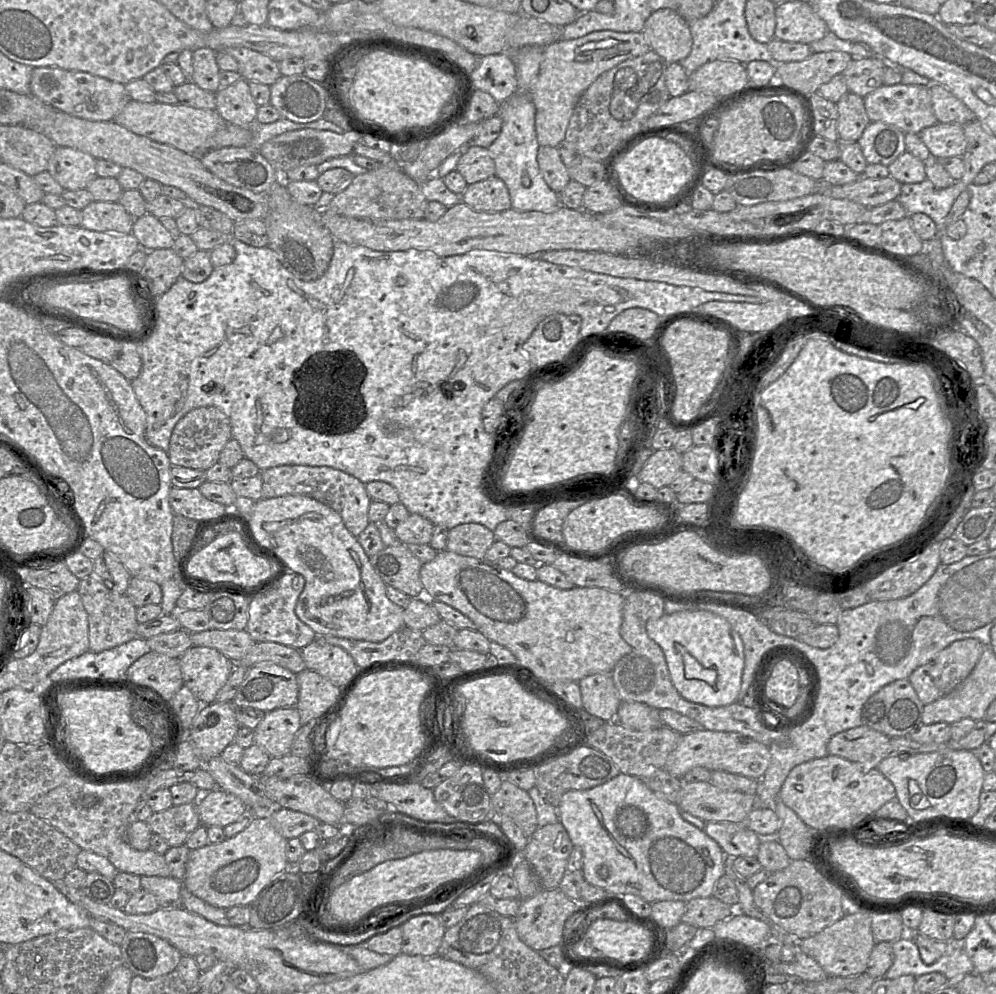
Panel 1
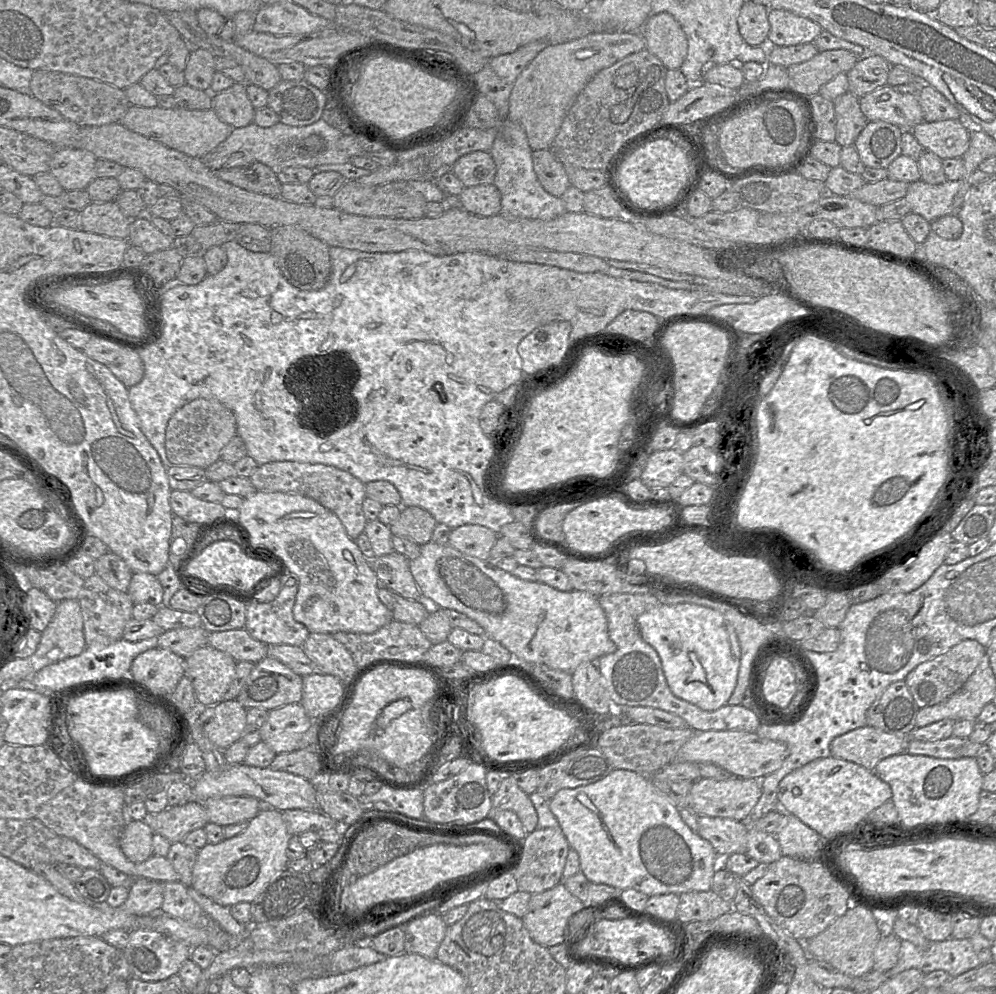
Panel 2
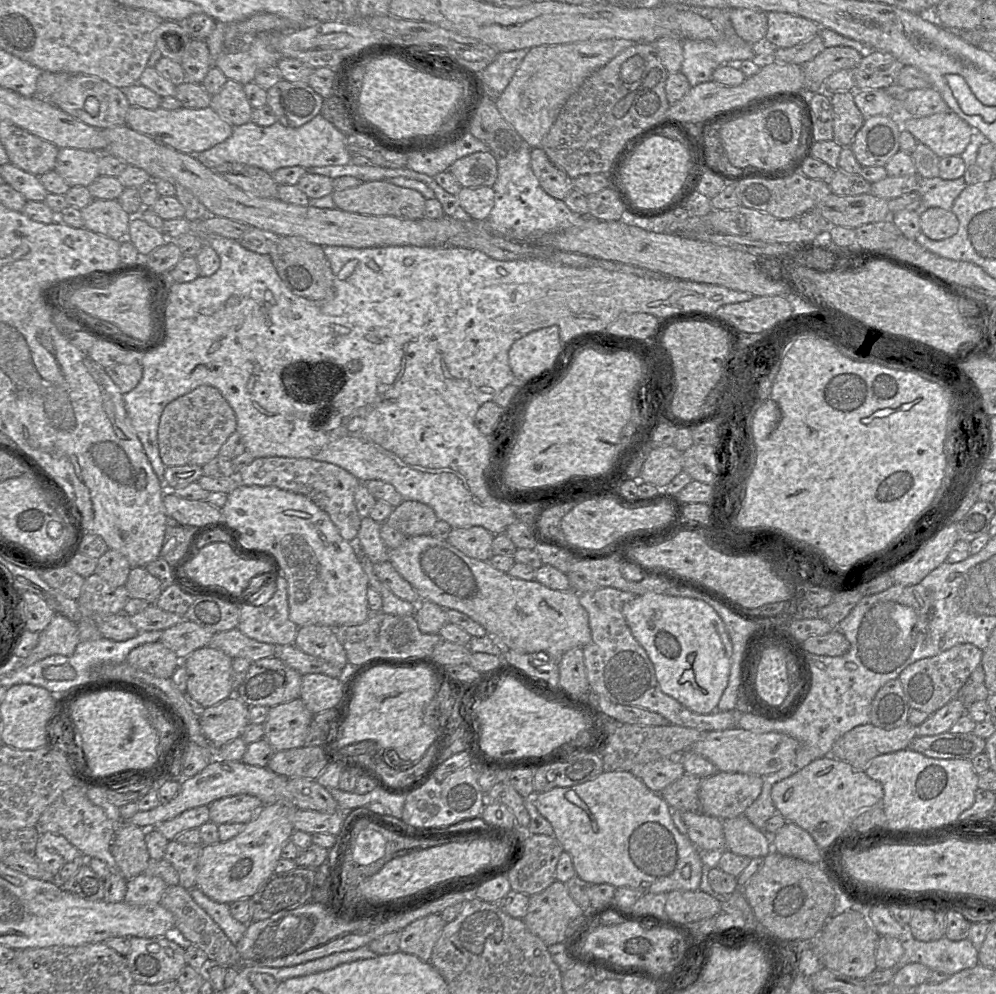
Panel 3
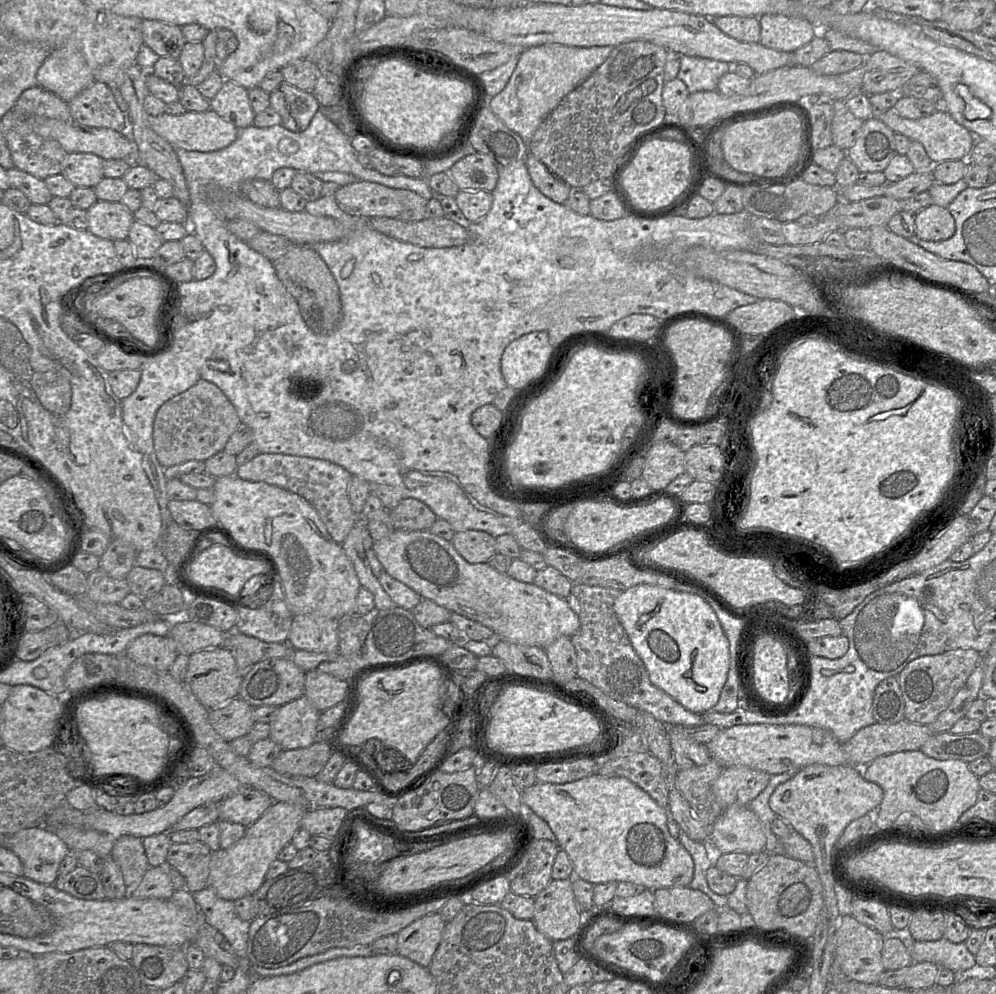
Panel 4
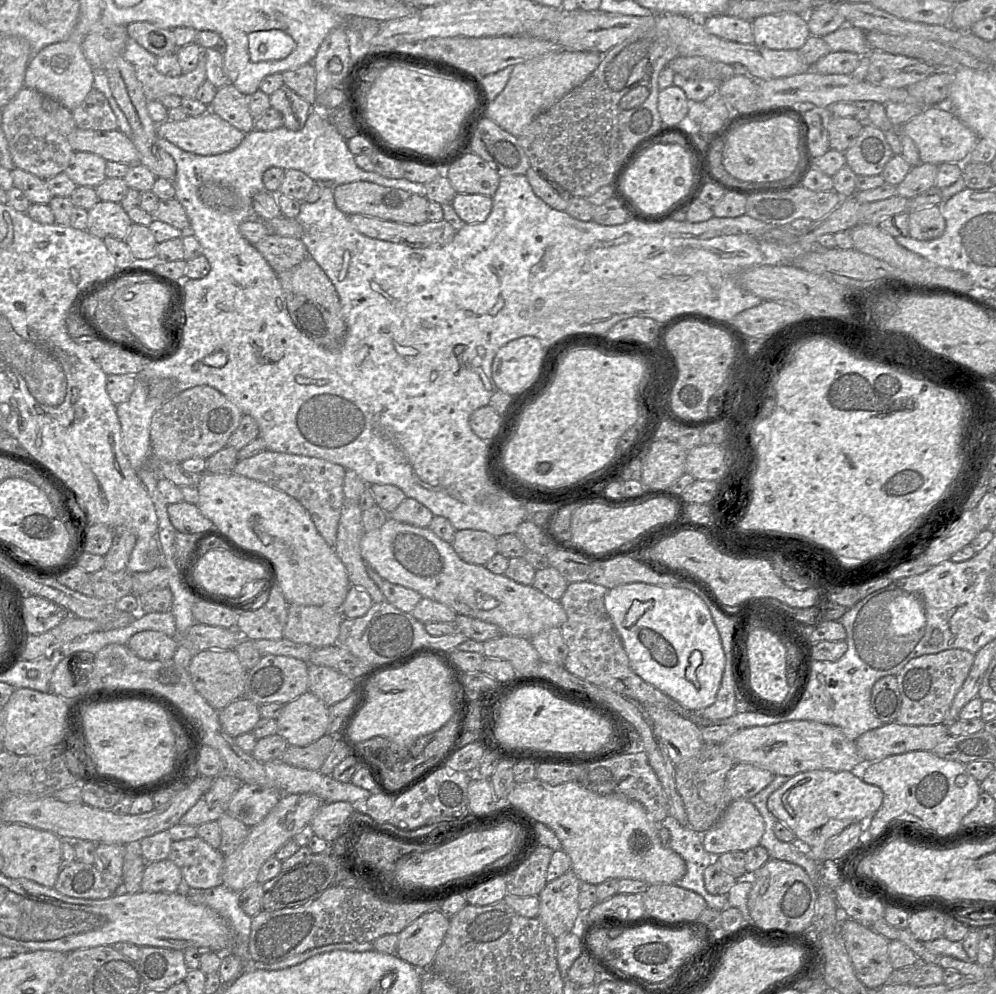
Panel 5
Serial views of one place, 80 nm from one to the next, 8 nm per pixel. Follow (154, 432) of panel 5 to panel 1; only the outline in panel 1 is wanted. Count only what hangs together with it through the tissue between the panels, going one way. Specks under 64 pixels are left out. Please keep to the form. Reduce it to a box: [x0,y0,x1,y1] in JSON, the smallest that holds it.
[167,406,231,471]

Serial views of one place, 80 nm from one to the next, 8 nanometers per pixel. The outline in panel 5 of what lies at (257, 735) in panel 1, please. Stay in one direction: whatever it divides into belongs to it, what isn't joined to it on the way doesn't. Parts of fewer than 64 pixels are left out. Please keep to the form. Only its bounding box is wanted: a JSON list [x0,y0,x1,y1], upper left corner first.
[277,691,329,746]

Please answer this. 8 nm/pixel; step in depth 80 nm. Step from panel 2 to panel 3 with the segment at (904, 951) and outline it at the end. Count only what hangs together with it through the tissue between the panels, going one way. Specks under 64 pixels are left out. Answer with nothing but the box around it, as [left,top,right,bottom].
[891,936,978,974]

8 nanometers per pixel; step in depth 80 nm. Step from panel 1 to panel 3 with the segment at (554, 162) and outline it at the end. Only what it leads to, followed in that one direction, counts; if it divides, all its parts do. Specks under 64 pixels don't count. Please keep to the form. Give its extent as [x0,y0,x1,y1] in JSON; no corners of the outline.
[530,148,573,200]

